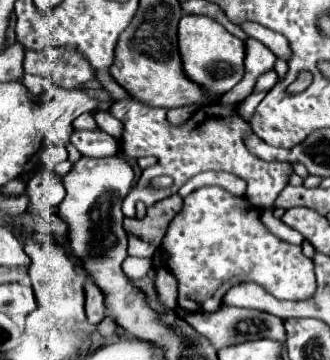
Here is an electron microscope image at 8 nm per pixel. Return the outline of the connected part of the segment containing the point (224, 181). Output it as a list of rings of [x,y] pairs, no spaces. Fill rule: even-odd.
[[[206,171],[200,175],[194,175],[192,179],[188,179],[184,183],[184,187],[180,187],[180,195],[186,197],[192,191],[196,191],[198,187],[206,187],[206,185],[216,185],[233,195],[243,196],[246,191],[246,182],[232,173],[214,173],[214,171]]]

